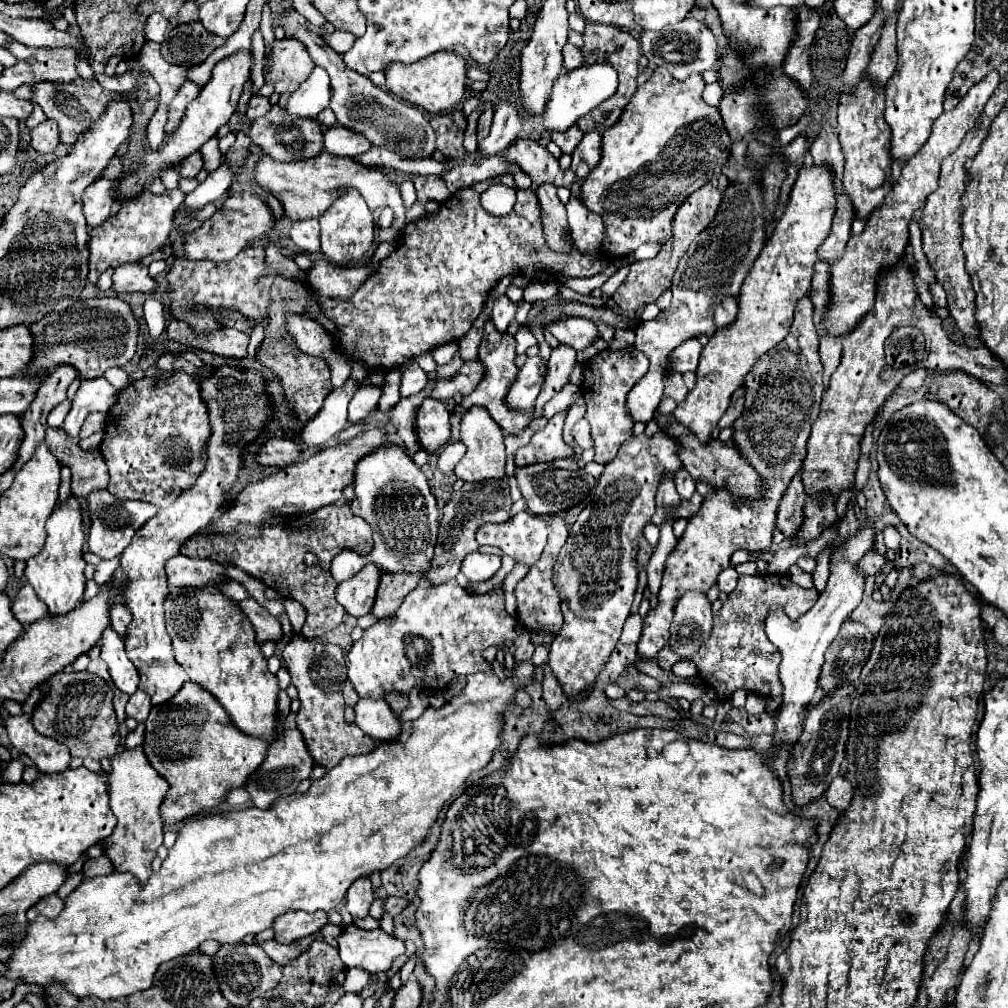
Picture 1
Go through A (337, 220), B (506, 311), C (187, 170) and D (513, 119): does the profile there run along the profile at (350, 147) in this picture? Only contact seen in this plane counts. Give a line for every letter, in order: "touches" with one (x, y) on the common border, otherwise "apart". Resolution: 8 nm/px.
A: apart
B: apart
C: apart
D: apart

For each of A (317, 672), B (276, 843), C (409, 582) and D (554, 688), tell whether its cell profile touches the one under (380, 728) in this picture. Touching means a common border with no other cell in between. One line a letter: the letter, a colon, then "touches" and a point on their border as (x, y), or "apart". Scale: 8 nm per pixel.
A: touches (365, 733)
B: touches (394, 740)
C: apart
D: apart

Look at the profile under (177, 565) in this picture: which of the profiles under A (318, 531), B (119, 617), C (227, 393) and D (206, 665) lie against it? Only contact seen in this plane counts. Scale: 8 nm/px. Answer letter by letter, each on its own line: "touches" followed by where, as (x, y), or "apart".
A: touches (202, 557)
B: apart
C: touches (164, 568)
D: touches (192, 586)

